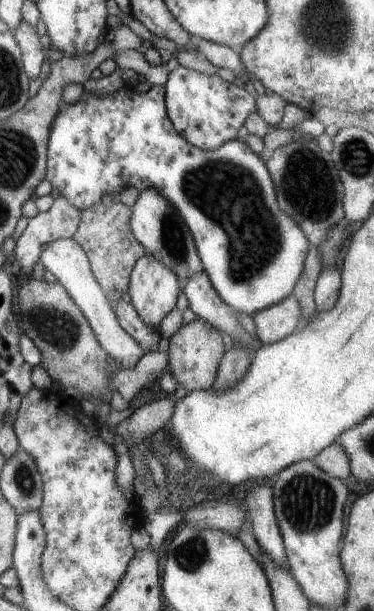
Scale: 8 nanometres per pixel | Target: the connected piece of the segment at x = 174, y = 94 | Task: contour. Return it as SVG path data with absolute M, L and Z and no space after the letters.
M178 66L170 72L167 82L164 86L165 105L168 118L172 121L174 128L191 144L199 149L212 150L220 146L223 142L238 137L238 130L244 126L245 120L250 113L257 112L256 100L252 94L244 88L239 88L234 83L222 79L216 73L206 74L199 71L193 71Z

